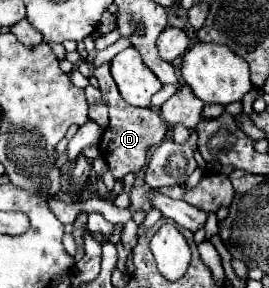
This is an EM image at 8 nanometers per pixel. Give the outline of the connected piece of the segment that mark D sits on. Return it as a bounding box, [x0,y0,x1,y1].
[93,64,167,180]

